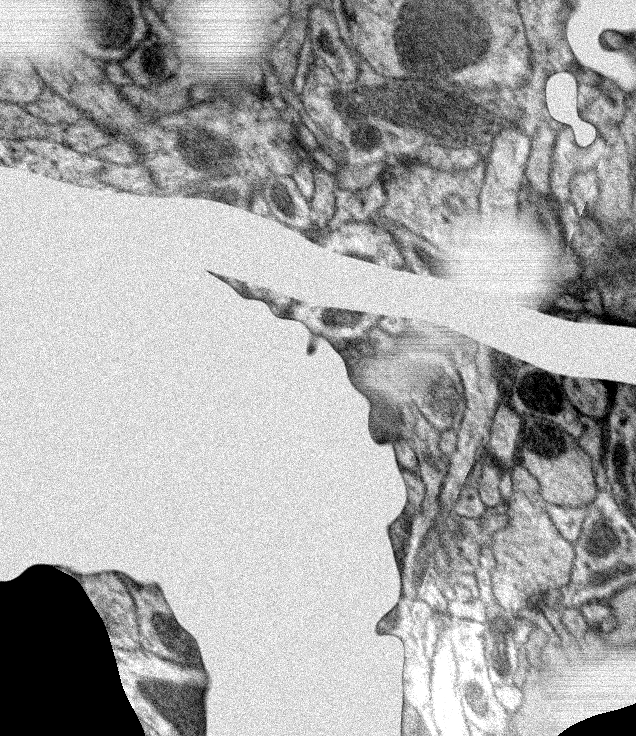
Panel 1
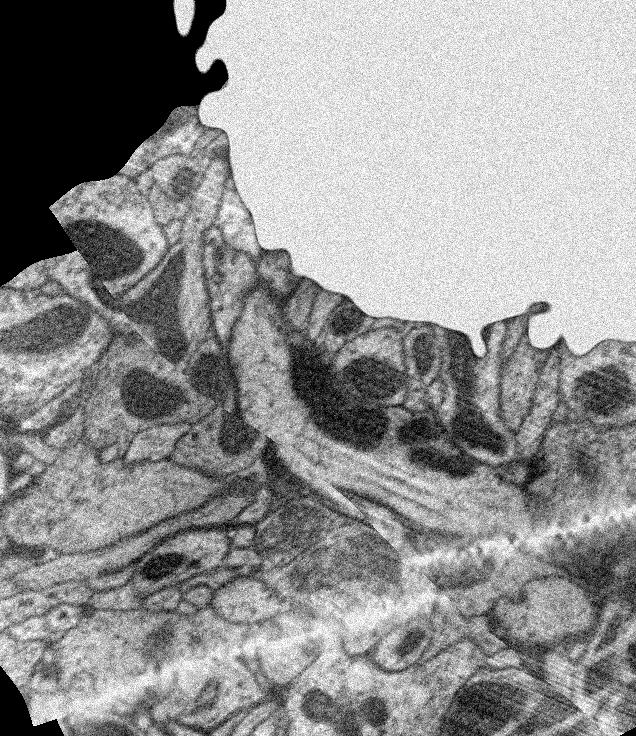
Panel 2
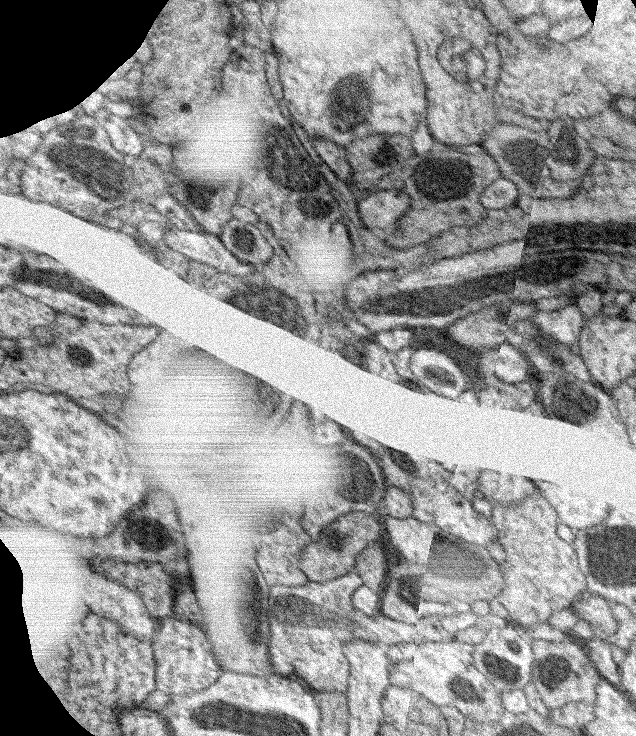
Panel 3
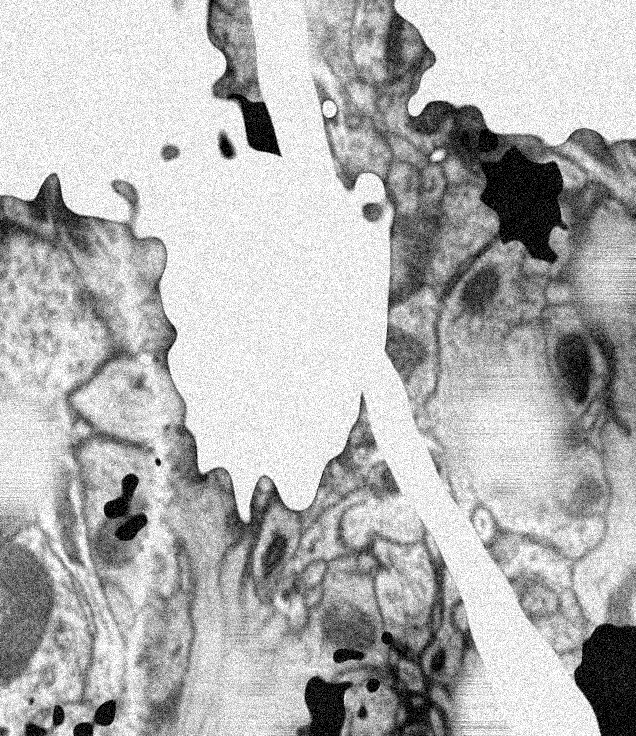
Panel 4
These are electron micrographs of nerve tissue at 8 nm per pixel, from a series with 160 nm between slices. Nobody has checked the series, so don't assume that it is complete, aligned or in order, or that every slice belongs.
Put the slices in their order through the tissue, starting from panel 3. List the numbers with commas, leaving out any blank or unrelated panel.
3, 1, 4, 2

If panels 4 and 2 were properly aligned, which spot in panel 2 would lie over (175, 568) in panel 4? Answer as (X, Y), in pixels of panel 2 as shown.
(143, 470)

